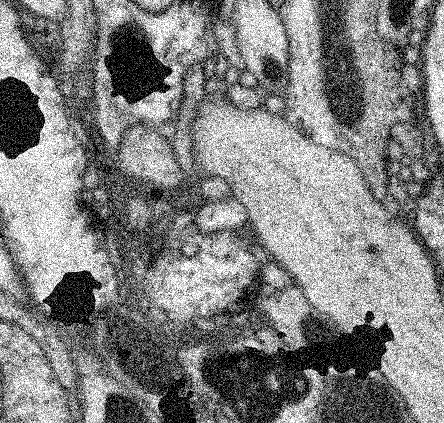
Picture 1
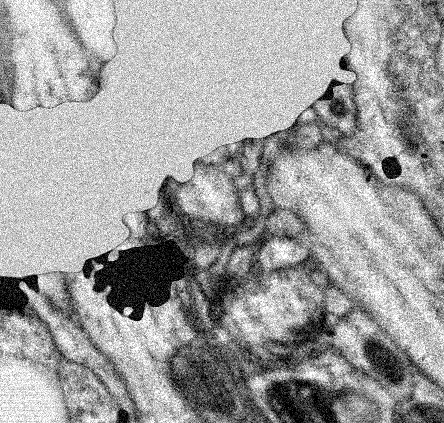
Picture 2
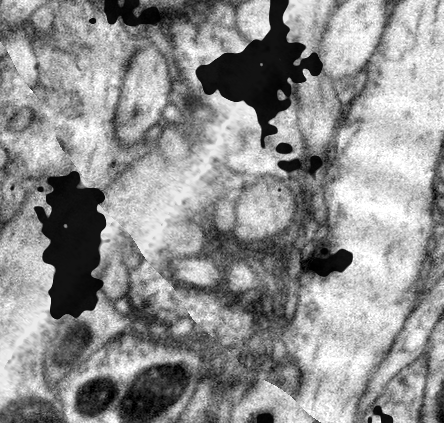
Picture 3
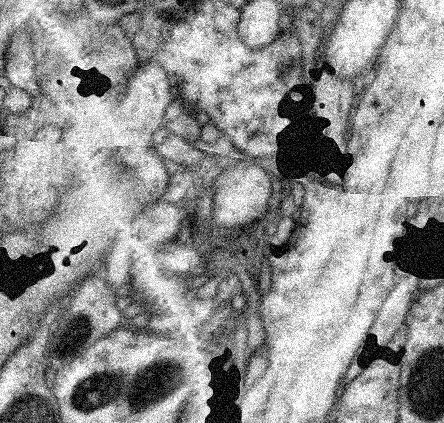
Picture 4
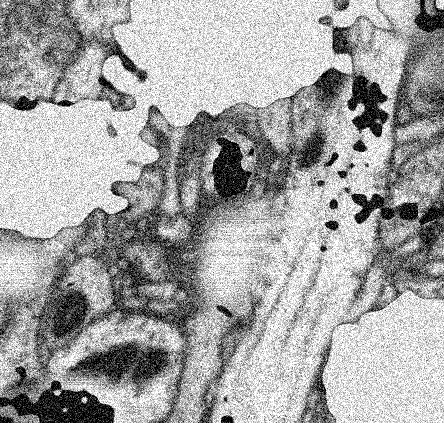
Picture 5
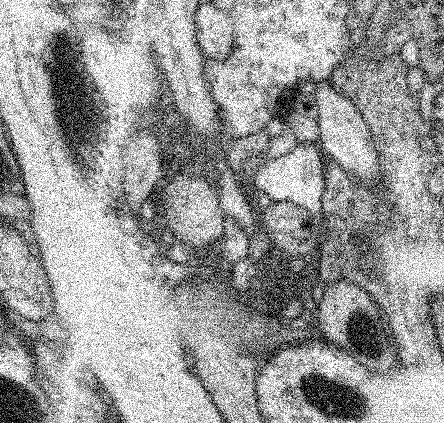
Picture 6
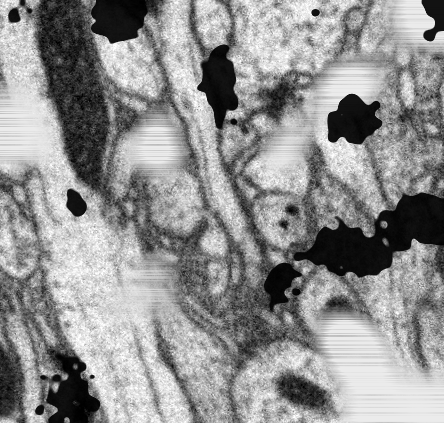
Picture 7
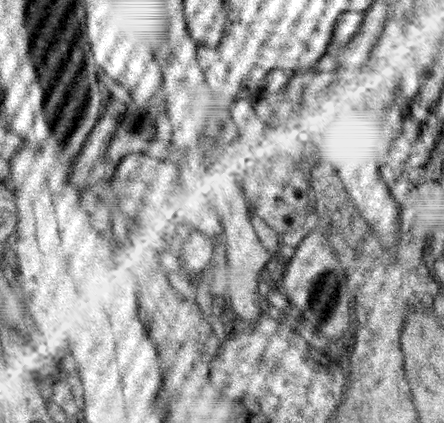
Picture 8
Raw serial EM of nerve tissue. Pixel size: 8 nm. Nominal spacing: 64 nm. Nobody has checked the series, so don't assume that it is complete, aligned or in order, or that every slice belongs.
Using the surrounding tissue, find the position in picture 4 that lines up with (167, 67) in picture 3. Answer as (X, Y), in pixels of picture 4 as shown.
(170, 70)

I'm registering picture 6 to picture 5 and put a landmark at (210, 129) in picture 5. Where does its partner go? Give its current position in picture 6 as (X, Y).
(212, 168)

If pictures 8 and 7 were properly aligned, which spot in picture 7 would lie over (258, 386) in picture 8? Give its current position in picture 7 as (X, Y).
(284, 411)

